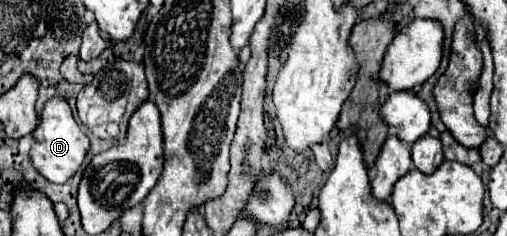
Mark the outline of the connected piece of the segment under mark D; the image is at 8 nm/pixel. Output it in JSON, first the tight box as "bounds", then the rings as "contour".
{"bounds":[30,97,90,183],"contour":[[[52,97],[46,101],[42,113],[40,113],[40,123],[32,133],[32,149],[30,149],[30,159],[34,169],[48,181],[52,183],[66,183],[82,165],[86,151],[90,147],[88,137],[84,131],[78,127],[76,119],[72,117],[70,105],[64,97]]]}

